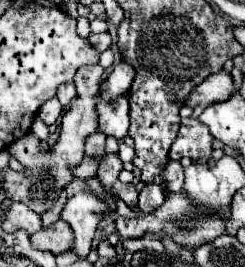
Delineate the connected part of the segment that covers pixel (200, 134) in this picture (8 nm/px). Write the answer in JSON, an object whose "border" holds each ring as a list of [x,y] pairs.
{"border":[[[194,117],[182,119],[180,133],[170,149],[170,159],[178,161],[182,157],[190,157],[192,161],[200,161],[200,163],[208,161],[210,141],[212,141],[212,135],[204,123],[200,123]]]}

